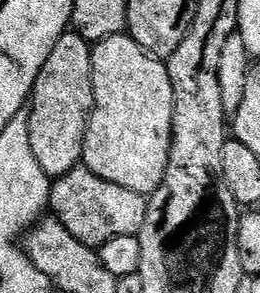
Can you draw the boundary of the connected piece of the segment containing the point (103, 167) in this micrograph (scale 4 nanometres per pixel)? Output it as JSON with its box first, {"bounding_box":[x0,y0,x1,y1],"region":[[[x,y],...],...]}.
{"bounding_box":[83,35,174,195],"region":[[[130,35],[107,37],[92,45],[92,82],[94,107],[84,140],[83,164],[94,171],[94,175],[118,183],[118,187],[126,187],[126,191],[151,195],[166,175],[172,146],[174,87],[170,87],[167,64],[150,56]]]}

